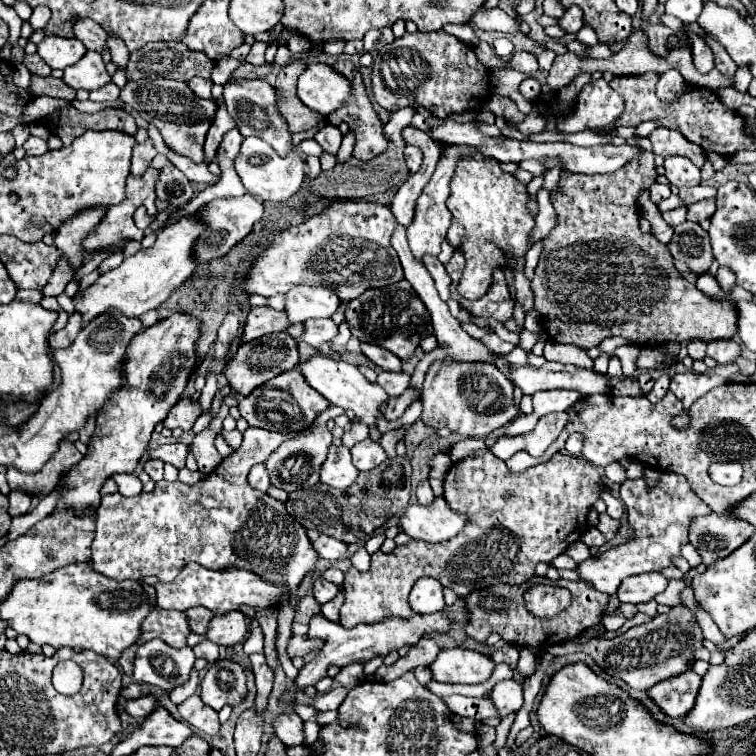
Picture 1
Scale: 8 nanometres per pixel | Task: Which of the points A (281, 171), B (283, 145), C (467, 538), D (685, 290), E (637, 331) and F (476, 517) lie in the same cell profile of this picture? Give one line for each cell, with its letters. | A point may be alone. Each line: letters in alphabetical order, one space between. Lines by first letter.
A
B
C F
D E

